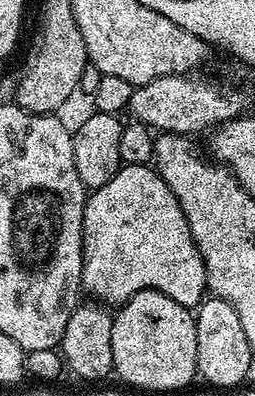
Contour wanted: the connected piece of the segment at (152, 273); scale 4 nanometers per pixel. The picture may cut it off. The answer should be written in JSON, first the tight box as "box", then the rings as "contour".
{"box":[82,165,208,308],"contour":[[[123,165],[108,184],[87,197],[82,229],[82,290],[110,308],[121,306],[141,290],[159,290],[187,308],[203,301],[208,287],[202,257],[172,188],[164,184],[153,165]]]}

